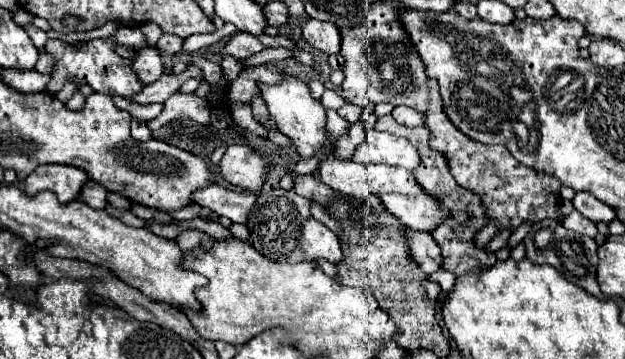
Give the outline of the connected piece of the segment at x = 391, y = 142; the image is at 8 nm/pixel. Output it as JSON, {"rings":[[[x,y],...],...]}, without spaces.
{"rings":[[[369,130],[367,138],[355,150],[353,162],[361,162],[361,164],[381,162],[381,164],[413,170],[415,166],[419,166],[421,160],[417,148],[407,138],[385,134],[379,130]]]}

